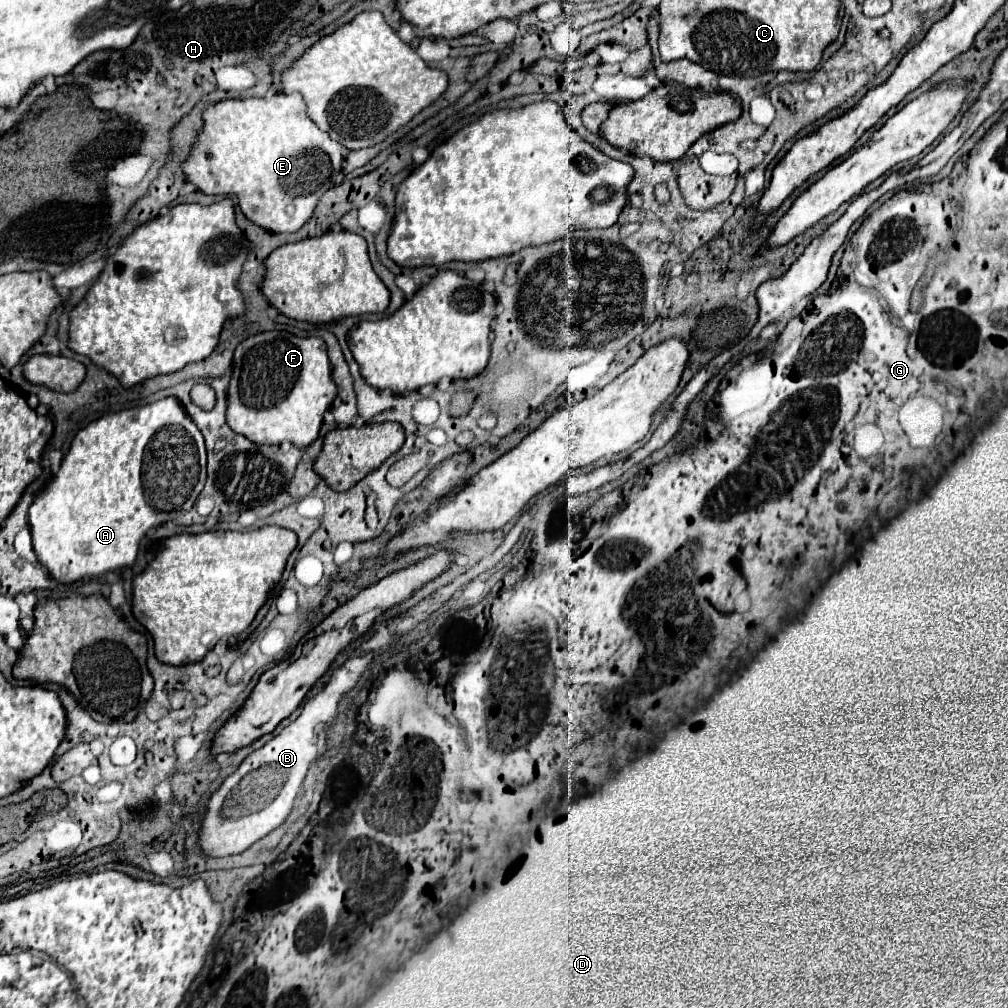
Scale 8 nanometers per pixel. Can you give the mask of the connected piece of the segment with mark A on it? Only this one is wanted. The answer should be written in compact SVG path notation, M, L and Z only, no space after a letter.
M177 398L107 414L75 434L59 472L31 504L35 556L61 584L129 568L145 534L189 512L203 484L203 436Z

